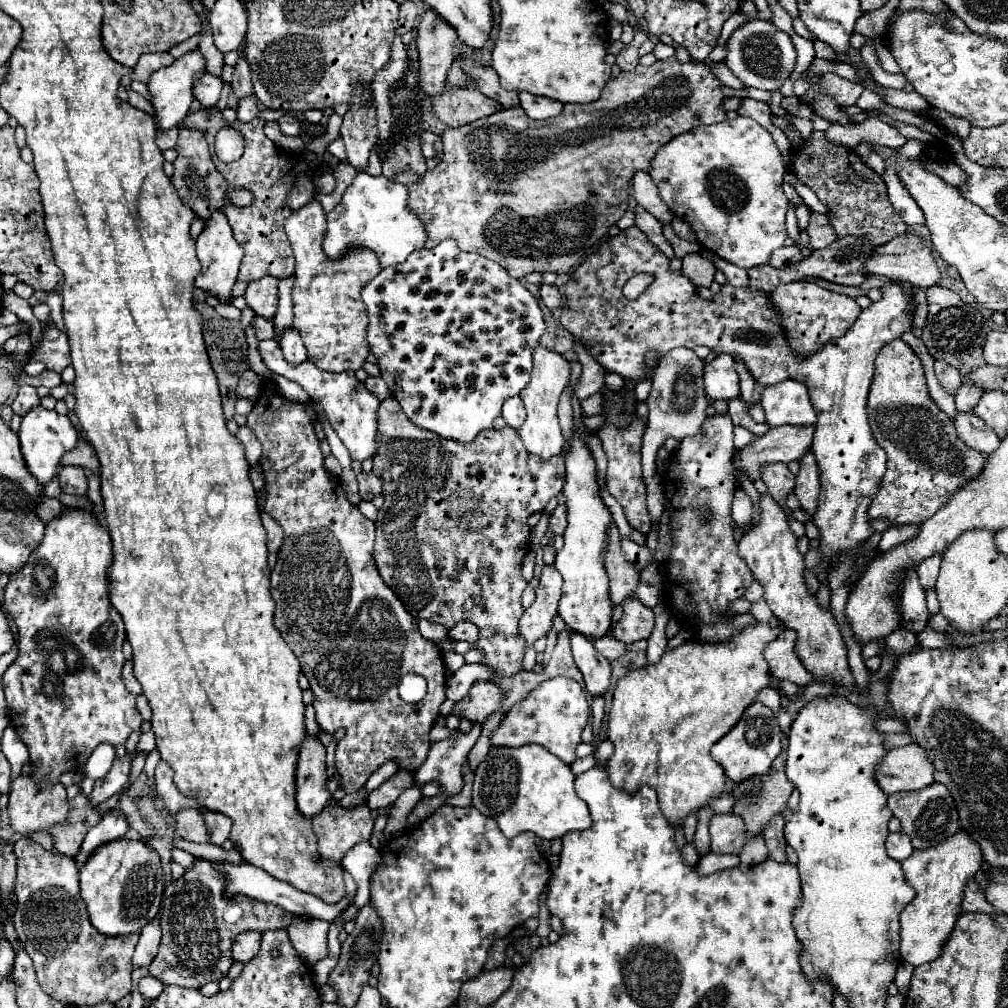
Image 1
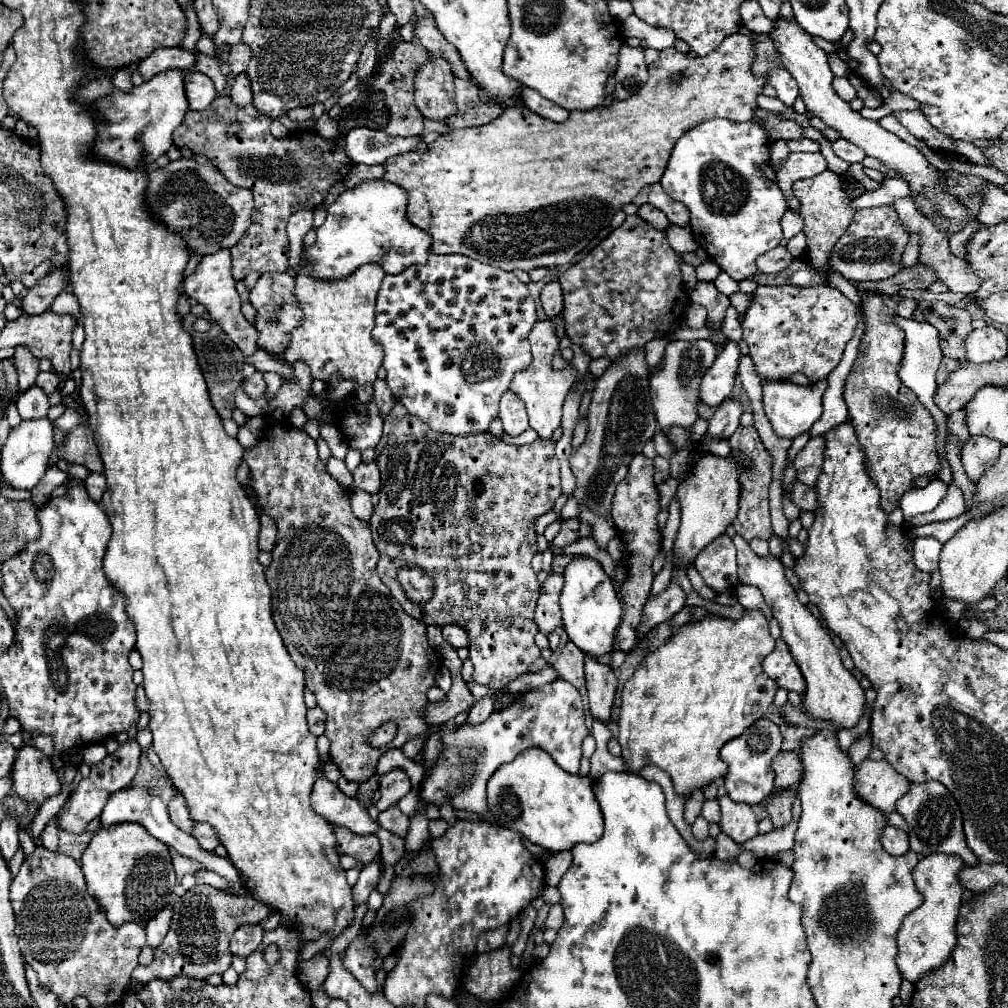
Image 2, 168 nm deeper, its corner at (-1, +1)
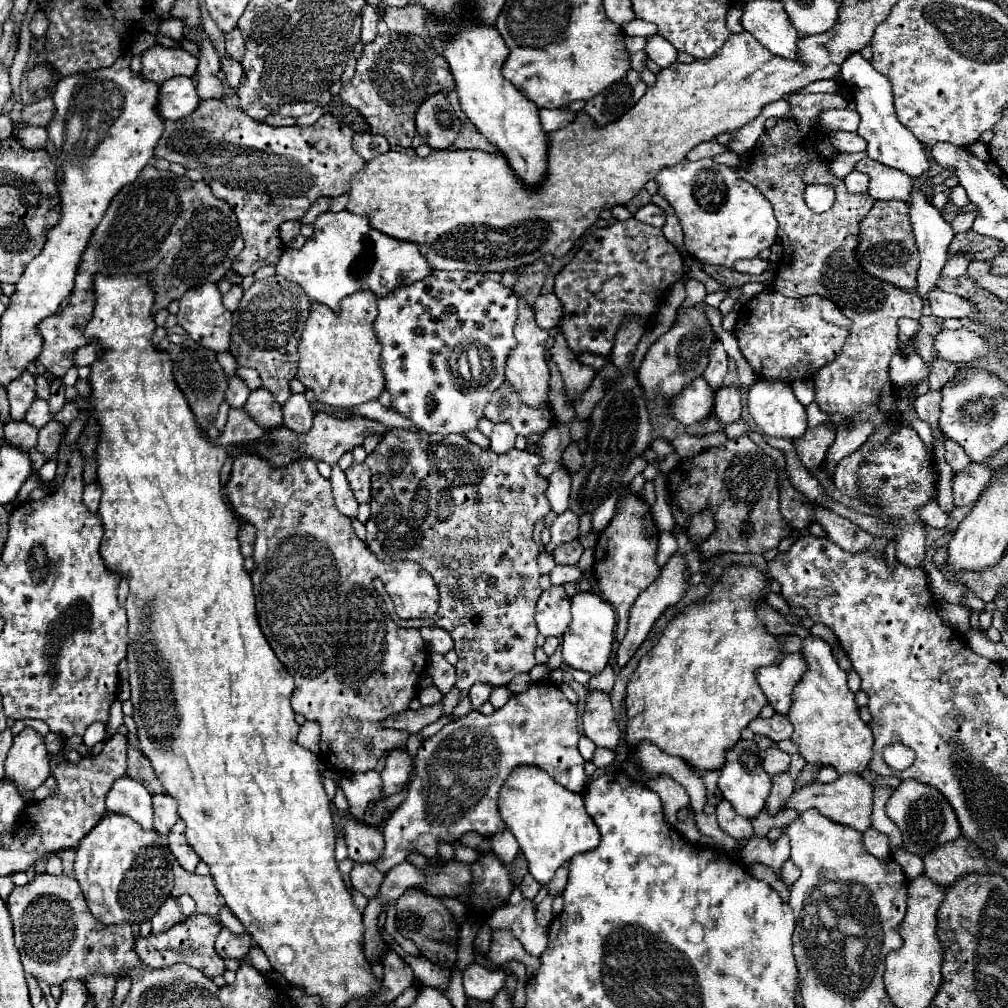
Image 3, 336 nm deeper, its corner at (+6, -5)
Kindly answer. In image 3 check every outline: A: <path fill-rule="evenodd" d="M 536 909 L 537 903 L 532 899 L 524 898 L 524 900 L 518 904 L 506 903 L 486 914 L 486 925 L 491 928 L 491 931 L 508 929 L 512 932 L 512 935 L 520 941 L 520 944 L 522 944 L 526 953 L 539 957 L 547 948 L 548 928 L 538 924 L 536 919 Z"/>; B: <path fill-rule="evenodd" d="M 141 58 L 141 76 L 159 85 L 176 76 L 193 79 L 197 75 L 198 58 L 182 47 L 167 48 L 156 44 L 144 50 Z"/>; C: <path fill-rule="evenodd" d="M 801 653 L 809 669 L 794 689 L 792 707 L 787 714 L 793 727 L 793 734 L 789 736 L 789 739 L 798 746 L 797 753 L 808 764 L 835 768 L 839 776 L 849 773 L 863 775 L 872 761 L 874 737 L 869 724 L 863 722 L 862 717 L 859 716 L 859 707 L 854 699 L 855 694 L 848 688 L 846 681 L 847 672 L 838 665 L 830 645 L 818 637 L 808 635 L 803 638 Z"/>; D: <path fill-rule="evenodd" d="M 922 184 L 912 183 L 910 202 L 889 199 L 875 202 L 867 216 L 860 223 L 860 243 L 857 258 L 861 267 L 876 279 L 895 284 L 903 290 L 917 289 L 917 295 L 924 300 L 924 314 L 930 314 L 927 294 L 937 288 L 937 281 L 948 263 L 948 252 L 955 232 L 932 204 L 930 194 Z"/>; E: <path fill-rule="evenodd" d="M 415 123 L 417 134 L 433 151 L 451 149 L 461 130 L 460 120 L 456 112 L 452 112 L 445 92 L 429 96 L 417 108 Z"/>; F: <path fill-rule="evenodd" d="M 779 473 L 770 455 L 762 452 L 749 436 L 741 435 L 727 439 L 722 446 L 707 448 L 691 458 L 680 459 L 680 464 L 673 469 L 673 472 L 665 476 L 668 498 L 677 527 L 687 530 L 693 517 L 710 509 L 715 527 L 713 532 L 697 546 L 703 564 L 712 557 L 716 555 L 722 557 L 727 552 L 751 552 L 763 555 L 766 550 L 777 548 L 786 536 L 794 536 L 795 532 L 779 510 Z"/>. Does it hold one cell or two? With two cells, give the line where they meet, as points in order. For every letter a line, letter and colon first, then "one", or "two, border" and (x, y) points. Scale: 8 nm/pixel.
A: one
B: one
C: one
D: two, border (909, 203), (908, 217), (916, 250), (920, 258), (916, 273), (917, 288)
E: one
F: one

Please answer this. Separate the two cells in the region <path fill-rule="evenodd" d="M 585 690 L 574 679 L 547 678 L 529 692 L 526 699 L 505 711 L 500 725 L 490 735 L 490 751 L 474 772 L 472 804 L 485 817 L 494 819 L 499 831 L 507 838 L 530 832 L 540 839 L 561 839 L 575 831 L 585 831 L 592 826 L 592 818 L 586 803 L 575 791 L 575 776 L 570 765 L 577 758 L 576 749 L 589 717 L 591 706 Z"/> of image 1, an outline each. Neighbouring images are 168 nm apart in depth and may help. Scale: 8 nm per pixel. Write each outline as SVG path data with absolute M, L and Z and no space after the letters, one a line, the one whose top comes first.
M547 678L532 689L526 699L505 711L500 719L500 725L490 735L491 748L517 748L522 745L538 744L556 755L566 765L573 765L577 758L577 746L582 742L582 732L591 717L591 706L585 693L584 688L574 679Z
M541 745L490 748L474 773L471 806L494 819L507 838L530 832L552 842L592 826L588 806L575 791L575 776L570 766Z

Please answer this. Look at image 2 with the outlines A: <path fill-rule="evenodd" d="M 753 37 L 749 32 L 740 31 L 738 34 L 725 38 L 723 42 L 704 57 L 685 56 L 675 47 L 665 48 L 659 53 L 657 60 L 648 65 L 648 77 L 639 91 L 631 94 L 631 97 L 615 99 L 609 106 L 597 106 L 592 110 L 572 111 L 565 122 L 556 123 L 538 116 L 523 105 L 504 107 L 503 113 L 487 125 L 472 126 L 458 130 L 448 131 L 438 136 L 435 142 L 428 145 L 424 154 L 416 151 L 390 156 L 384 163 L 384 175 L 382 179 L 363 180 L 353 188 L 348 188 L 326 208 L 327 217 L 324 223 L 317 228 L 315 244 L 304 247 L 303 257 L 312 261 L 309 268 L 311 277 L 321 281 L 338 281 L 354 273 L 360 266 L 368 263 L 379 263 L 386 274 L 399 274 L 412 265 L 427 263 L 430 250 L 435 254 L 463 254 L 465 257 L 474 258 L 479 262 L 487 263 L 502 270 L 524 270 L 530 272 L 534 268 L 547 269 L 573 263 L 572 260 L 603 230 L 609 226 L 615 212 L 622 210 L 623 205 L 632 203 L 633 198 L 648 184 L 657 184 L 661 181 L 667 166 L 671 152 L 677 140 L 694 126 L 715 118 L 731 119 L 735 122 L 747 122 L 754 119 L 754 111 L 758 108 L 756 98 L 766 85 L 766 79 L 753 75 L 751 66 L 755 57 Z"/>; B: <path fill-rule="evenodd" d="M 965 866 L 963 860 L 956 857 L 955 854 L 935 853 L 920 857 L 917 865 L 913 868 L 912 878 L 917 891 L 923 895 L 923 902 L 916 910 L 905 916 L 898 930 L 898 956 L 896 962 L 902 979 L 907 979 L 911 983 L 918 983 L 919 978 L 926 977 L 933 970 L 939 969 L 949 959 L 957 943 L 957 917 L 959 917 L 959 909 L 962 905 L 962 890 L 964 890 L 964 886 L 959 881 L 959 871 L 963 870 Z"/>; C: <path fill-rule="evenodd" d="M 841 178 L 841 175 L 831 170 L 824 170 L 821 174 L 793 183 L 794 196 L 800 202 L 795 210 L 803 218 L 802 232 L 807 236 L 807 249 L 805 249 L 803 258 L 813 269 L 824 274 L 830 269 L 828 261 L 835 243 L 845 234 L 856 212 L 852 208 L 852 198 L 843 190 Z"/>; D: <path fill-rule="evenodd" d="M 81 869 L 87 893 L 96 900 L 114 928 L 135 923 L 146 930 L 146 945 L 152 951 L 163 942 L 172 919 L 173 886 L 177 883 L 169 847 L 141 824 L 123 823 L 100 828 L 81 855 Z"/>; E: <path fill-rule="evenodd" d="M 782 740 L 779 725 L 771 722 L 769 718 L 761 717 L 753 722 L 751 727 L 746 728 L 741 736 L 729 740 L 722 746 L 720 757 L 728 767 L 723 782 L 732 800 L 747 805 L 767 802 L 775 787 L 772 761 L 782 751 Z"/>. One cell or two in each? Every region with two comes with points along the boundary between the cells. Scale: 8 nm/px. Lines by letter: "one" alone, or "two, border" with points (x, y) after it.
A: two, border (382, 179), (392, 181), (404, 189), (407, 194), (406, 217), (430, 235), (431, 249)
B: one
C: one
D: two, border (170, 904), (163, 907), (145, 927)
E: one

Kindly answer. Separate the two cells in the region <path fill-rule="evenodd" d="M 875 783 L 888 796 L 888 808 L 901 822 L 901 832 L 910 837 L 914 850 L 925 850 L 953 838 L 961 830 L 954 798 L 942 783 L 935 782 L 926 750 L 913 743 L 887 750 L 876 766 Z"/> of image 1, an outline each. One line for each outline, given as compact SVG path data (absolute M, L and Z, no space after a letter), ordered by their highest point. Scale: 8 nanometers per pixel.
M914 742L888 749L876 769L875 783L887 796L918 791L935 782L933 768L927 762L926 750Z
M934 782L918 791L894 793L888 796L888 808L901 822L901 832L910 837L914 850L925 850L953 838L961 830L954 798L942 783Z

